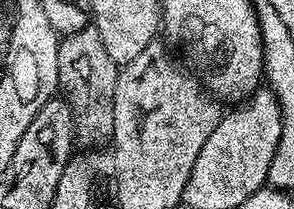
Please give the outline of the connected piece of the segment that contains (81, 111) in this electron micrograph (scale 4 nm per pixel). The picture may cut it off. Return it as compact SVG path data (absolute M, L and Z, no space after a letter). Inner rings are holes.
M90 25L79 33L64 36L57 45L57 86L73 114L73 133L78 144L85 147L101 147L110 142L115 129L115 85L119 65L111 61L103 37L99 37L97 28Z

